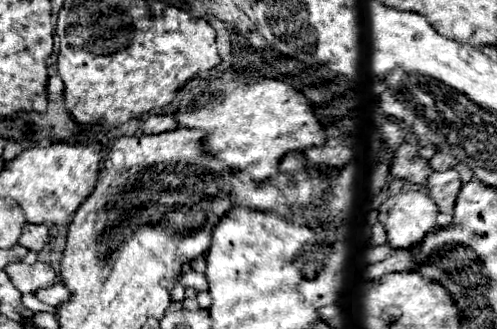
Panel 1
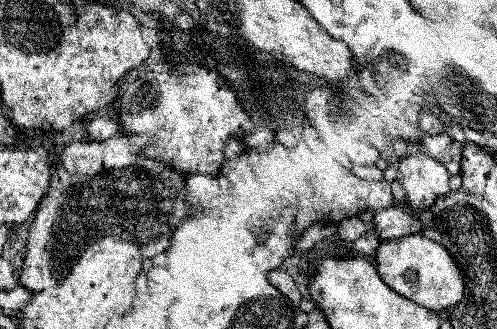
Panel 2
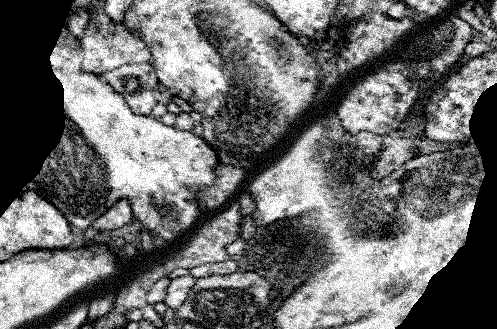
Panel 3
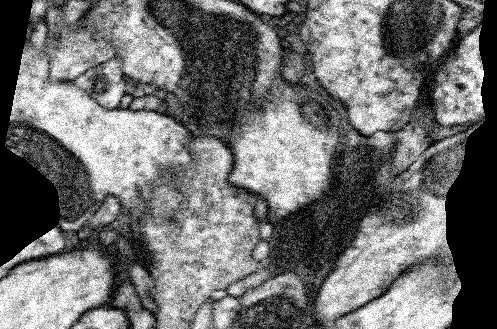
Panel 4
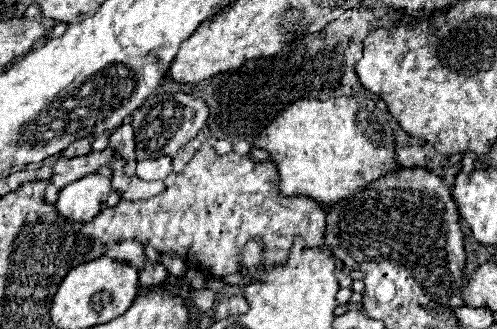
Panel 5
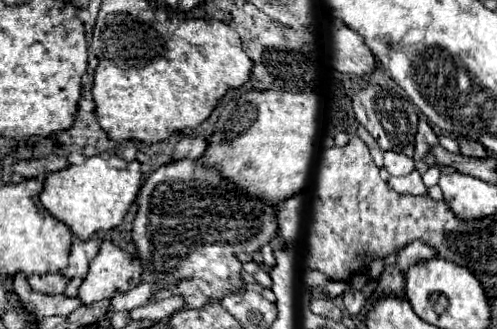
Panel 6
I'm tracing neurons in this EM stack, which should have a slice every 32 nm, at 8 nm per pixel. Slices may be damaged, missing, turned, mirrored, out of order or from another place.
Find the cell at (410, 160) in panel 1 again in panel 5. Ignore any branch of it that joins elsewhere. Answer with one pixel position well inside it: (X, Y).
(122, 139)

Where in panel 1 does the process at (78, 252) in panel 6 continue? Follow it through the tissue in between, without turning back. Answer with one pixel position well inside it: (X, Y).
(34, 237)

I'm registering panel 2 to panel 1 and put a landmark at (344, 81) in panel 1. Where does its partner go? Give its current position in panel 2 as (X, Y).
(271, 62)

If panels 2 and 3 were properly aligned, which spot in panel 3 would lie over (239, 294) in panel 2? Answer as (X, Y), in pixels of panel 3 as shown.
(116, 168)

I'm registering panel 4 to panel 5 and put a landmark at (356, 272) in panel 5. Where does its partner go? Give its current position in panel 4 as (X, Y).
(166, 94)

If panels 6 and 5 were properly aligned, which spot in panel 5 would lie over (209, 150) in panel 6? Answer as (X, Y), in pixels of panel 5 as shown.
(397, 160)

